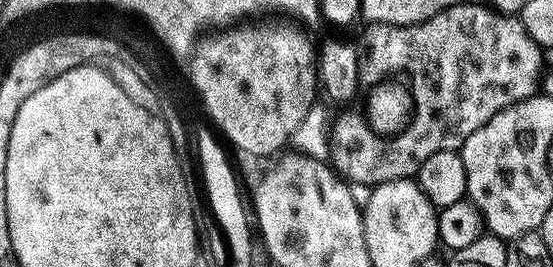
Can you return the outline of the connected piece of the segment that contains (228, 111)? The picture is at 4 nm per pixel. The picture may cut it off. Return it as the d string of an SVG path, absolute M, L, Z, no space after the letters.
M268 21L265 25L244 25L241 29L216 33L204 42L201 40L193 48L191 61L190 85L195 90L199 103L211 110L215 128L224 132L223 140L228 145L237 145L242 152L249 153L252 157L268 157L276 152L279 154L285 148L283 145L295 138L302 119L306 119L308 112L317 104L316 49L296 25Z

